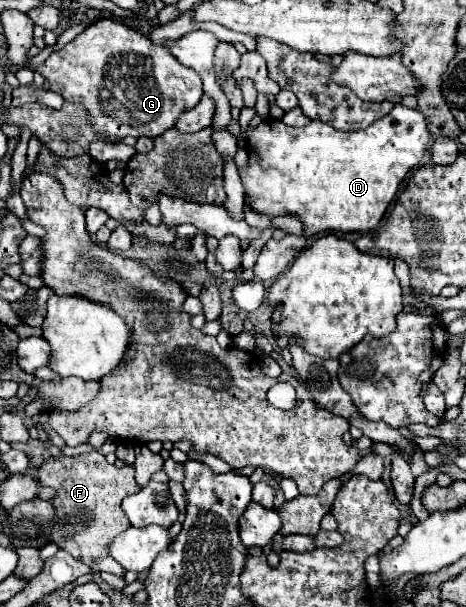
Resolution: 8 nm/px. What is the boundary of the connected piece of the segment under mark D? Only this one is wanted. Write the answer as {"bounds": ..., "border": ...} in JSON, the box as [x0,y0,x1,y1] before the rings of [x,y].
{"bounds":[238,105,432,237],"border":[[[396,105],[388,117],[374,121],[364,131],[336,131],[322,121],[310,121],[306,127],[288,127],[278,119],[266,119],[258,127],[246,129],[248,165],[238,169],[242,185],[246,189],[246,205],[262,215],[294,215],[302,221],[308,237],[320,231],[372,231],[382,219],[386,207],[394,199],[402,179],[422,157],[428,155],[432,135],[428,135],[424,115],[416,109]]]}

